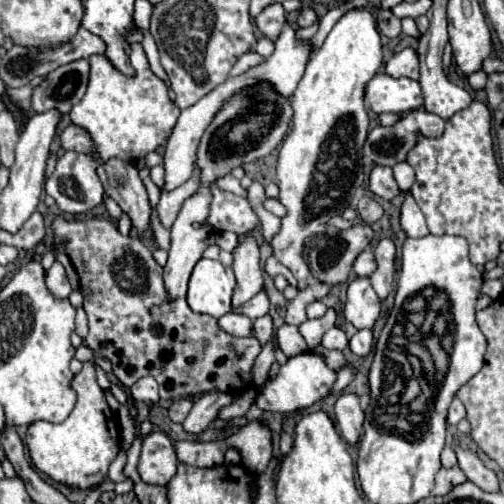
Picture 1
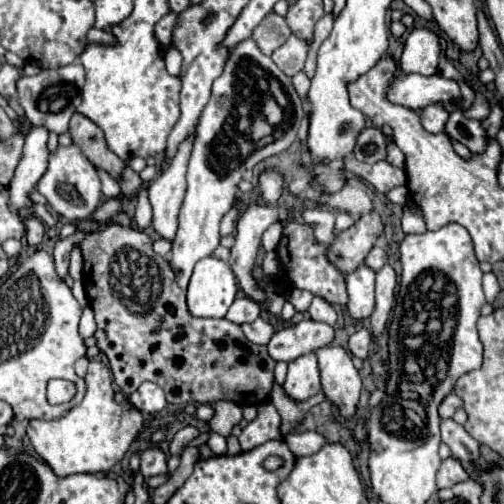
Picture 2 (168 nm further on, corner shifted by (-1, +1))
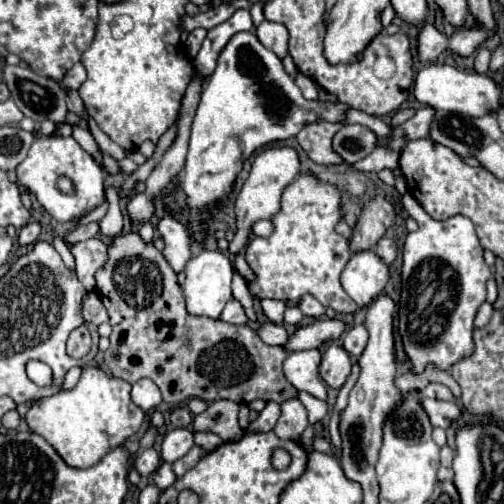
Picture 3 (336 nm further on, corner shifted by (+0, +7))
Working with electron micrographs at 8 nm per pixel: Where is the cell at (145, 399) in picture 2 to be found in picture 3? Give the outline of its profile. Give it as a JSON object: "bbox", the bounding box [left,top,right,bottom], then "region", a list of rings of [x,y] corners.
{"bbox":[132,379,162,411],"region":[[[140,379],[132,385],[132,401],[140,409],[148,411],[148,409],[154,409],[162,403],[162,393],[152,379]]]}

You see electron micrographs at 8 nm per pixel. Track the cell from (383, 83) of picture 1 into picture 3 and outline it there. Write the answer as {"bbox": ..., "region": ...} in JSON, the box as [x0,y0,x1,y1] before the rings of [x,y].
{"bbox":[412,63,500,117],"region":[[[430,63],[416,73],[412,93],[424,105],[430,105],[434,109],[464,113],[470,117],[482,117],[486,113],[496,113],[498,101],[500,101],[500,89],[488,75],[464,73],[452,65],[438,65],[438,63]]]}

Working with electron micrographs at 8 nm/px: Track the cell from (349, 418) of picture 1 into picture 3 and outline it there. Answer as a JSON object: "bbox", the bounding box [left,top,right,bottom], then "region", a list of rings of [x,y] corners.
{"bbox":[320,345,350,389],"region":[[[330,345],[322,355],[320,377],[332,389],[340,389],[350,375],[350,355],[344,347]]]}

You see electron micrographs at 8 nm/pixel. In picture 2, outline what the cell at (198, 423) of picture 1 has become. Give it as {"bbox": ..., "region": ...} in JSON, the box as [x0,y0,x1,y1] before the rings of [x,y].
{"bbox":[169,427,199,455],"region":[[[183,427],[175,433],[175,437],[169,443],[169,455],[181,455],[185,451],[185,447],[189,445],[189,441],[193,441],[199,435],[199,431],[195,427]]]}

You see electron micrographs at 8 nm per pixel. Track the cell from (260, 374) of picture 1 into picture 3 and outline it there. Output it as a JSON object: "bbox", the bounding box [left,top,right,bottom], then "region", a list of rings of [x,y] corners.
{"bbox":[282,319,344,351],"region":[[[316,319],[308,325],[300,325],[296,333],[288,337],[282,345],[286,351],[302,351],[302,349],[316,349],[324,343],[336,341],[344,333],[344,323],[338,319]]]}

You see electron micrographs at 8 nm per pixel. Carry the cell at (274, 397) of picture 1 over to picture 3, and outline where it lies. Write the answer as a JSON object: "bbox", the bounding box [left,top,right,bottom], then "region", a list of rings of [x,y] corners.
{"bbox":[284,349,326,399],"region":[[[318,349],[294,351],[284,361],[284,375],[298,391],[308,391],[318,399],[326,399],[326,385],[318,375],[320,359]]]}

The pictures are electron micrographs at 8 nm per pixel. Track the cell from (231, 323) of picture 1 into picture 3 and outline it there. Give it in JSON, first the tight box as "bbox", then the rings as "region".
{"bbox":[256,321,288,345],"region":[[[272,321],[260,323],[260,327],[256,329],[256,333],[268,345],[284,345],[284,341],[288,339],[286,329],[282,325],[278,325],[278,323],[272,323]]]}

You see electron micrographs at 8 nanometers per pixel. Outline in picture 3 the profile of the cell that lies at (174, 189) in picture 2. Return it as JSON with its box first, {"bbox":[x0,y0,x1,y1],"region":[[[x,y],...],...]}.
{"bbox":[156,207,192,271],"region":[[[164,207],[164,215],[160,217],[156,231],[160,233],[160,237],[166,243],[166,247],[162,251],[164,257],[168,259],[168,263],[172,265],[174,271],[182,271],[184,265],[192,257],[192,243],[190,243],[186,227],[176,219],[176,213],[172,209]]]}

